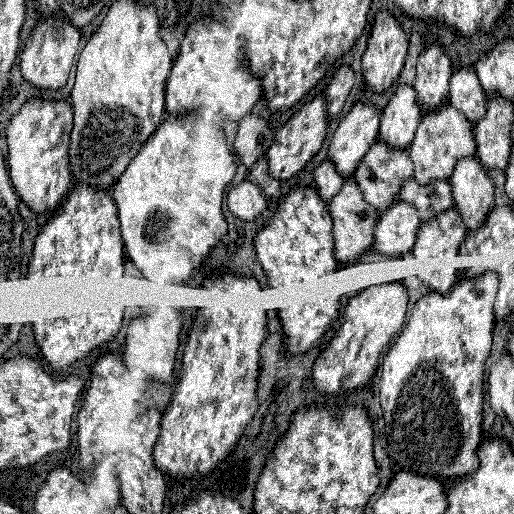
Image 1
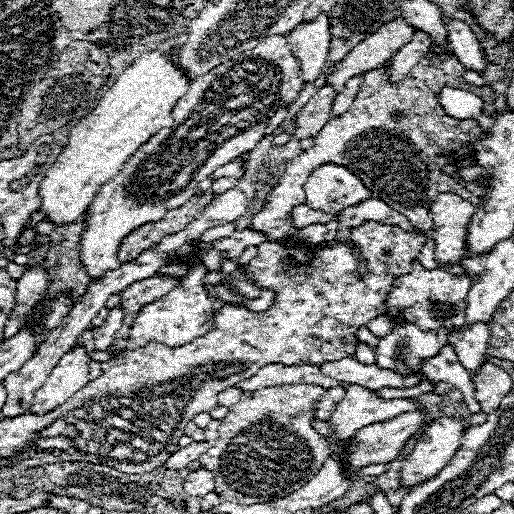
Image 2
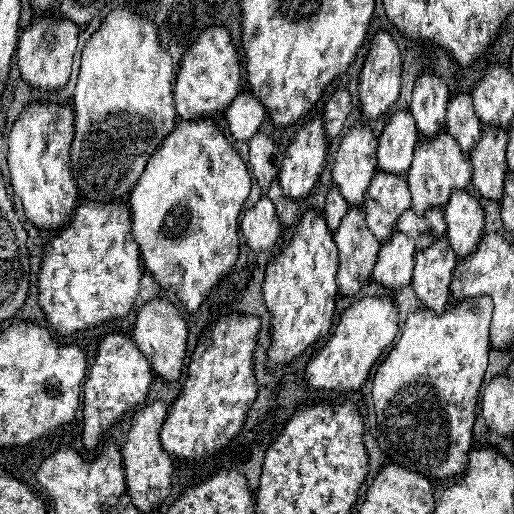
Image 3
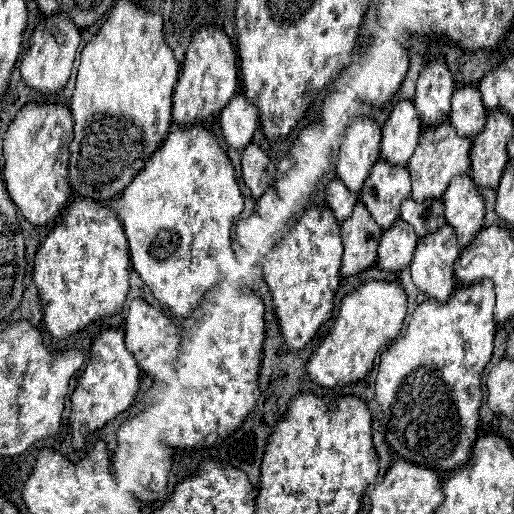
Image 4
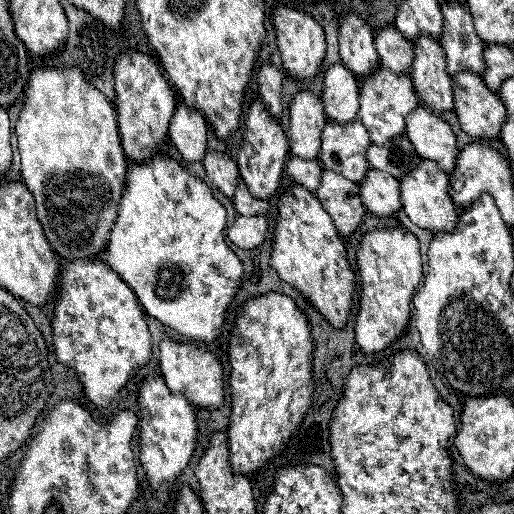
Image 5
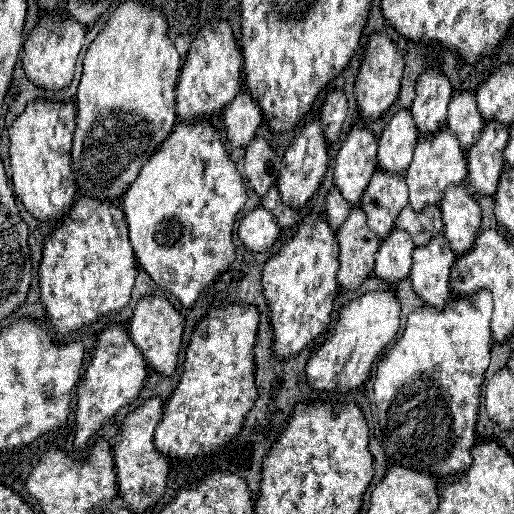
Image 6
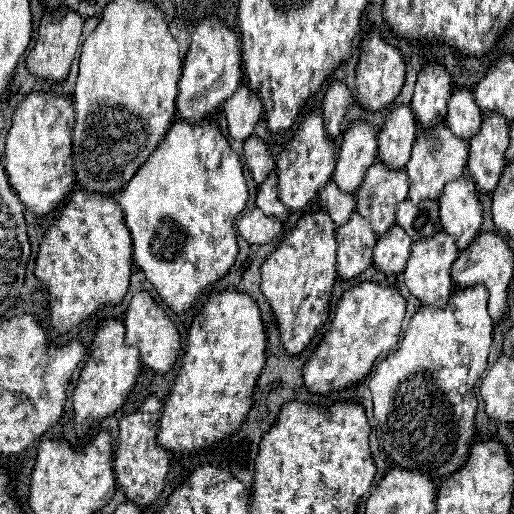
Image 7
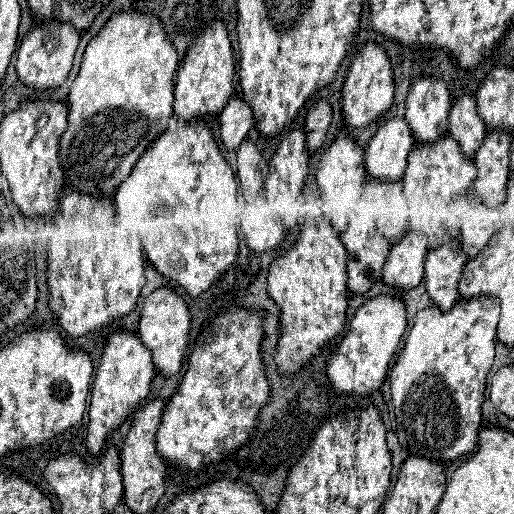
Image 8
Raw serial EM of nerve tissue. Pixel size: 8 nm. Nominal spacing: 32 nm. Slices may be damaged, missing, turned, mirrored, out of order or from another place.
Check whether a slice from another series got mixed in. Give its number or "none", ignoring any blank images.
2

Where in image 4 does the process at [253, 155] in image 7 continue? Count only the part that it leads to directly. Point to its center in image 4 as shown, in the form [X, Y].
[258, 168]

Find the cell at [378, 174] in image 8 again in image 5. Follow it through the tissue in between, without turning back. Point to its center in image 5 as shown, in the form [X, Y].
[341, 91]

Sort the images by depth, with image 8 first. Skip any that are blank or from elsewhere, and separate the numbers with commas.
8, 3, 6, 1, 4, 5, 7

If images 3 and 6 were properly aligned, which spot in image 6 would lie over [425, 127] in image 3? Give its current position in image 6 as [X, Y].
[426, 126]

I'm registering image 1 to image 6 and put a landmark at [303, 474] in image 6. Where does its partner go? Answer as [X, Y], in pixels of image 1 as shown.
[302, 490]

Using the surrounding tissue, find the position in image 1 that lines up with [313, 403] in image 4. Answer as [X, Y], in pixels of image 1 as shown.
[314, 417]

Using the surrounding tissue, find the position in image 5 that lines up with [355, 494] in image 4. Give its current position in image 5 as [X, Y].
[441, 448]

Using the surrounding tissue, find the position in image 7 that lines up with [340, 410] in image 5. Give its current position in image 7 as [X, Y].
[273, 435]

